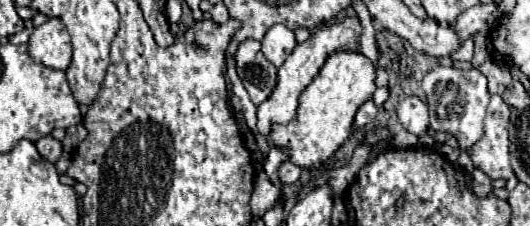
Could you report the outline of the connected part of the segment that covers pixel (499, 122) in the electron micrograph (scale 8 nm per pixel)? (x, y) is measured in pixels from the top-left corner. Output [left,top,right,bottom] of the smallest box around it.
[473,95,513,179]

